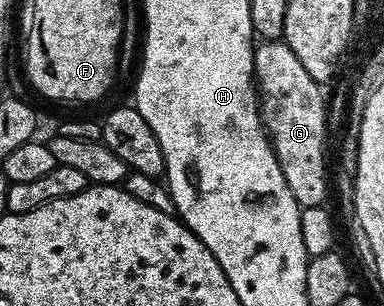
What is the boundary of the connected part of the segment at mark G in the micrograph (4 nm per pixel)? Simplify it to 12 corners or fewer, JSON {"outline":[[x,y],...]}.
{"outline":[[283,41],[253,49],[261,124],[302,208],[329,195],[322,84]]}

